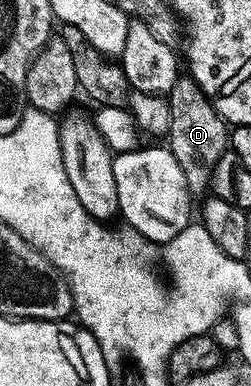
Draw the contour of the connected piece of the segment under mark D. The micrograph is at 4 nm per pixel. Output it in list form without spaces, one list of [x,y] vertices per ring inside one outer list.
[[[181,74],[174,86],[167,92],[167,99],[170,106],[170,130],[167,135],[167,148],[181,165],[185,172],[187,186],[190,188],[192,195],[202,195],[209,187],[212,174],[212,168],[217,160],[223,155],[229,146],[229,126],[223,118],[216,112],[212,102],[202,92],[199,85],[192,80],[189,74]]]

